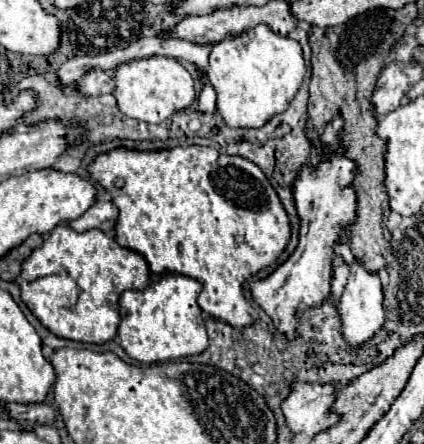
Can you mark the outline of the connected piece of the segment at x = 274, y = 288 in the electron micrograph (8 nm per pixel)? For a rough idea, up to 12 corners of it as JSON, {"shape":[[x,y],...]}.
{"shape":[[335,148],[293,186],[299,246],[253,300],[287,336],[331,290],[333,242],[355,218],[355,164]]}

